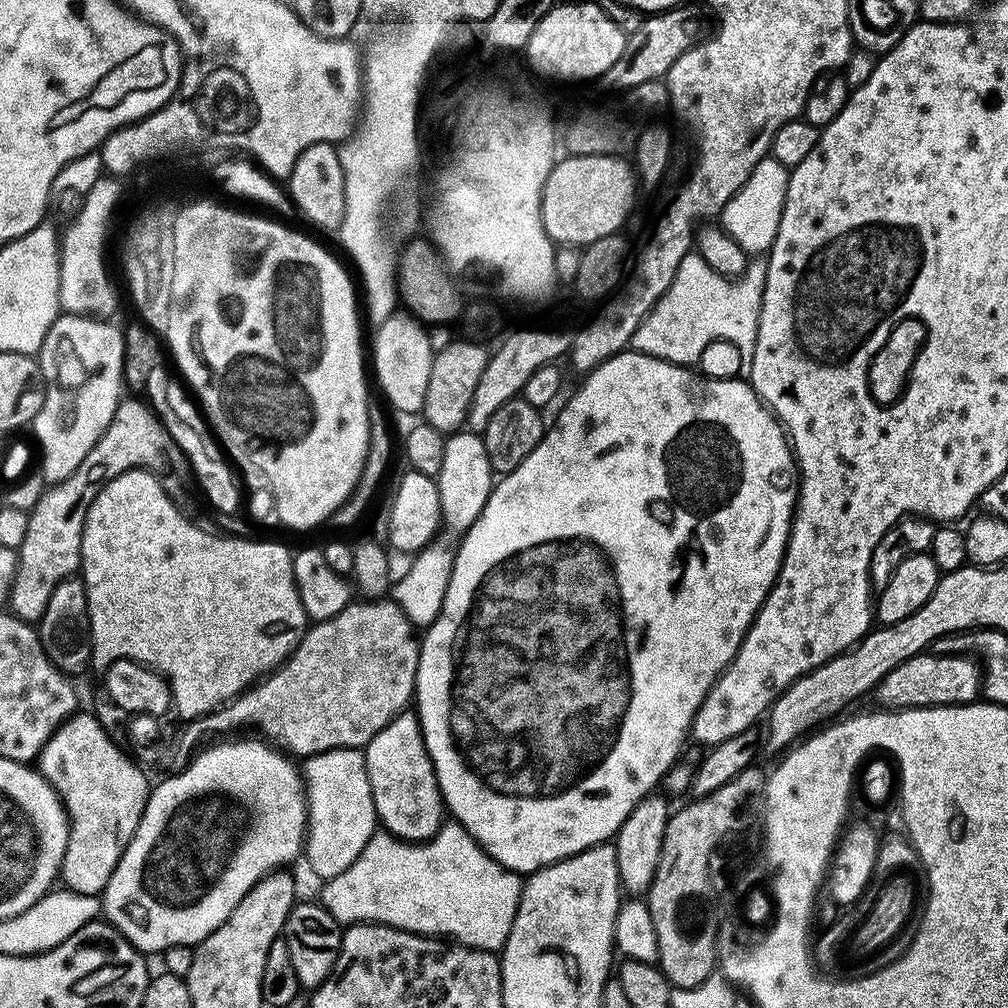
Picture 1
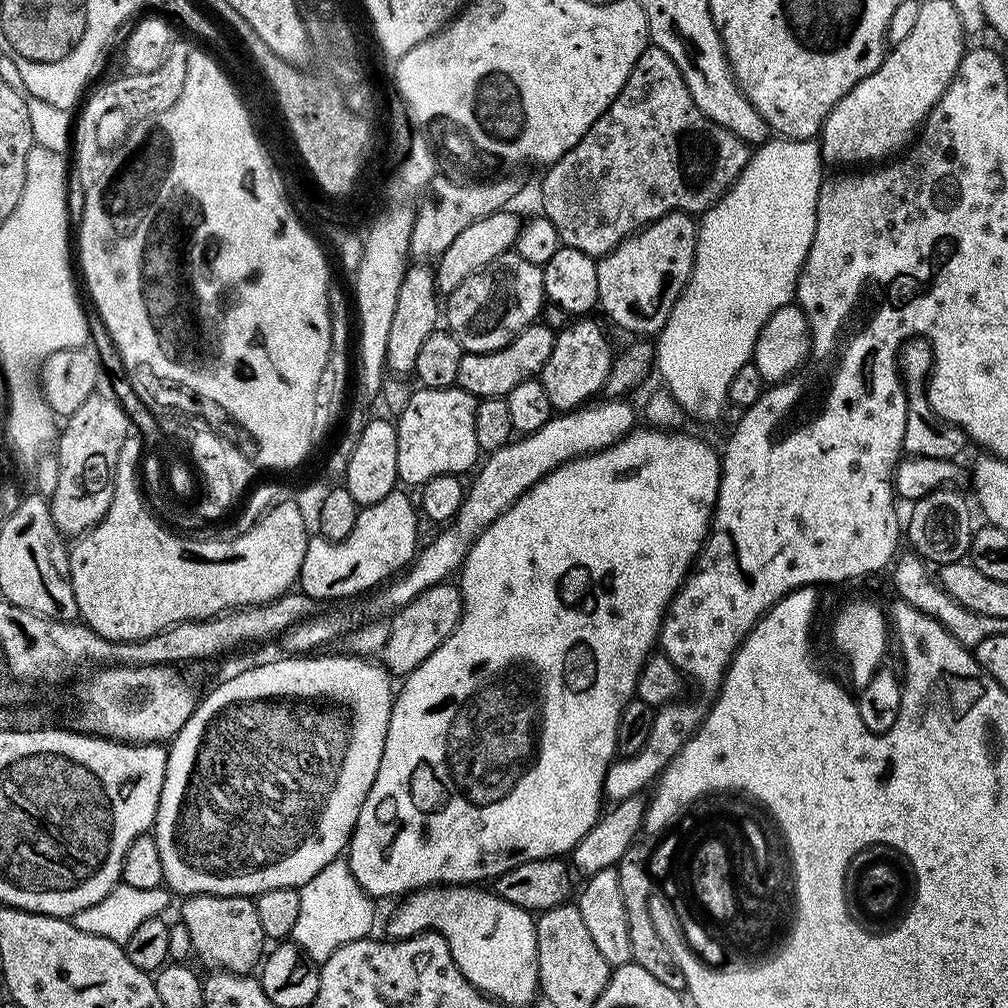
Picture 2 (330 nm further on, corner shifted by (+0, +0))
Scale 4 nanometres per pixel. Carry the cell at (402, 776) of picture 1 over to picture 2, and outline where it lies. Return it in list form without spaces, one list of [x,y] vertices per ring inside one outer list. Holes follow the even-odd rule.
[[[463,884],[418,888],[397,904],[388,916],[387,935],[391,939],[405,940],[425,930],[439,932],[446,938],[458,970],[484,995],[504,1006],[528,1004],[538,996],[540,975],[533,913],[506,902],[487,887]]]

